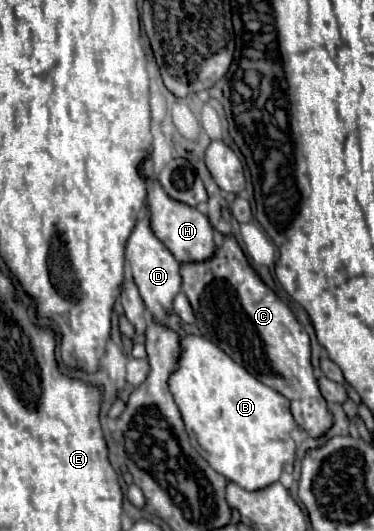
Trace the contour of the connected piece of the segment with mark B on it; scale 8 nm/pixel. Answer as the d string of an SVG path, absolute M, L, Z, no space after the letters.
M184 336L182 338L184 354L178 362L178 370L170 376L170 392L182 412L186 430L192 432L192 444L200 456L226 480L236 482L244 490L262 490L280 480L282 472L292 472L296 442L292 430L296 428L294 416L290 412L290 402L264 386L260 380L250 376L240 364L226 356L218 346L202 336Z

